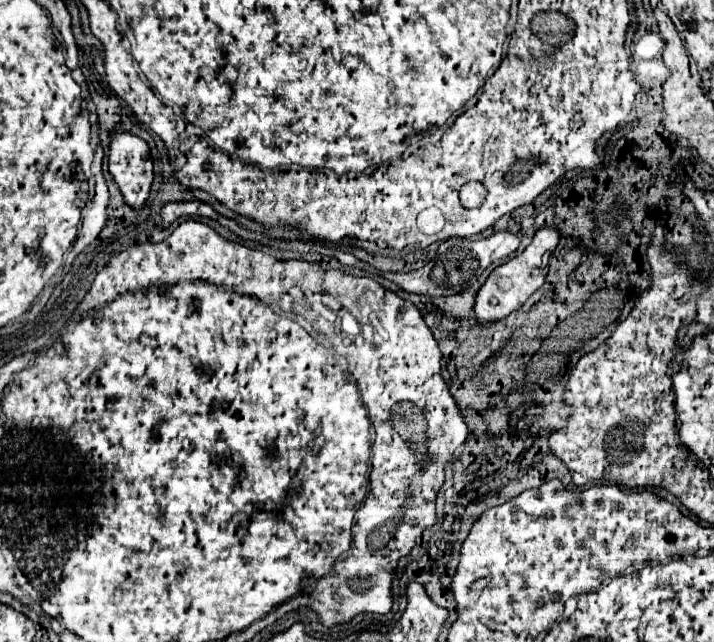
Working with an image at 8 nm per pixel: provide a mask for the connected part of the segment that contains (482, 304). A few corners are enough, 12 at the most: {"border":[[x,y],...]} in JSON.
{"border":[[556,228],[494,268],[476,294],[474,318],[490,324],[518,310],[542,284],[532,268],[556,248]]}

